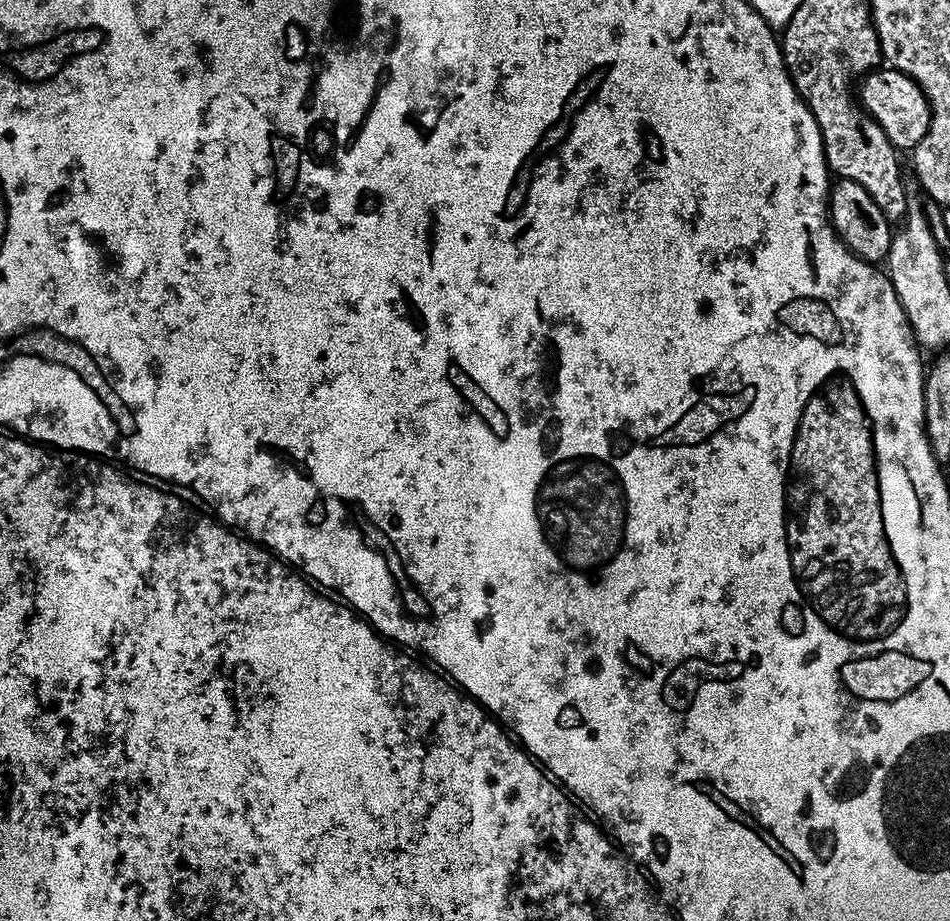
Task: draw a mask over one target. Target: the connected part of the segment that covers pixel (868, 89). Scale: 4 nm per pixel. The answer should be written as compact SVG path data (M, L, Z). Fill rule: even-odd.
M880 66L869 72L859 81L858 99L860 107L876 119L886 138L890 138L890 142L898 150L916 148L918 142L926 138L926 130L930 130L932 117L926 94L920 89L918 82L914 82L897 68Z

